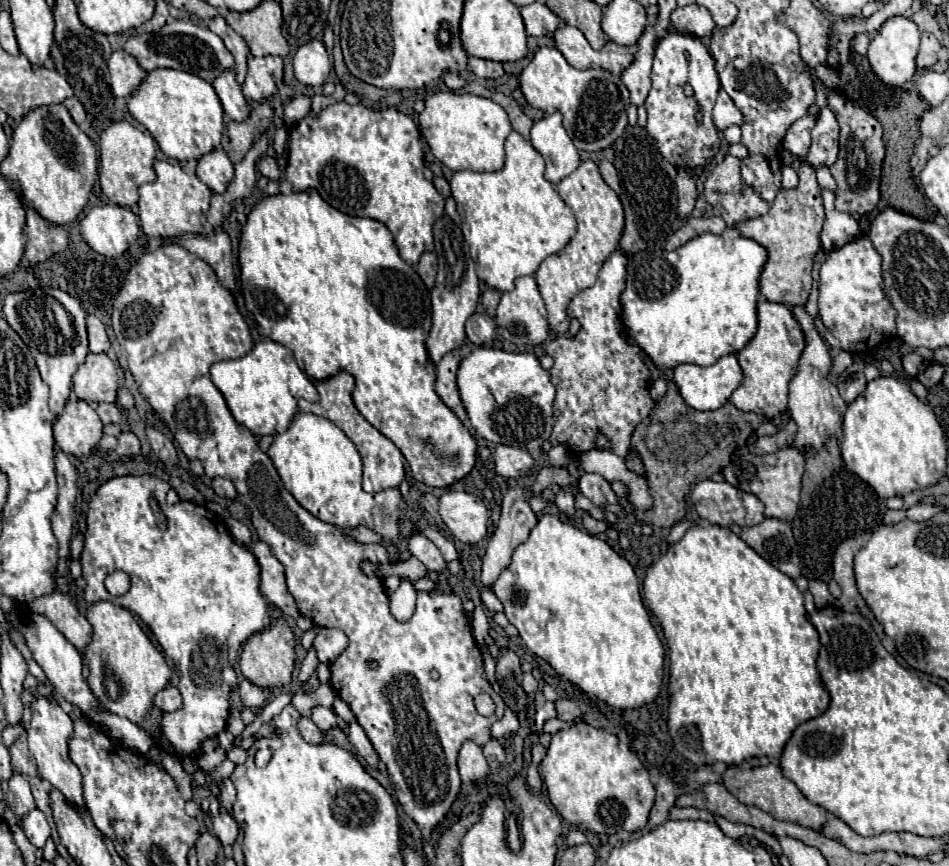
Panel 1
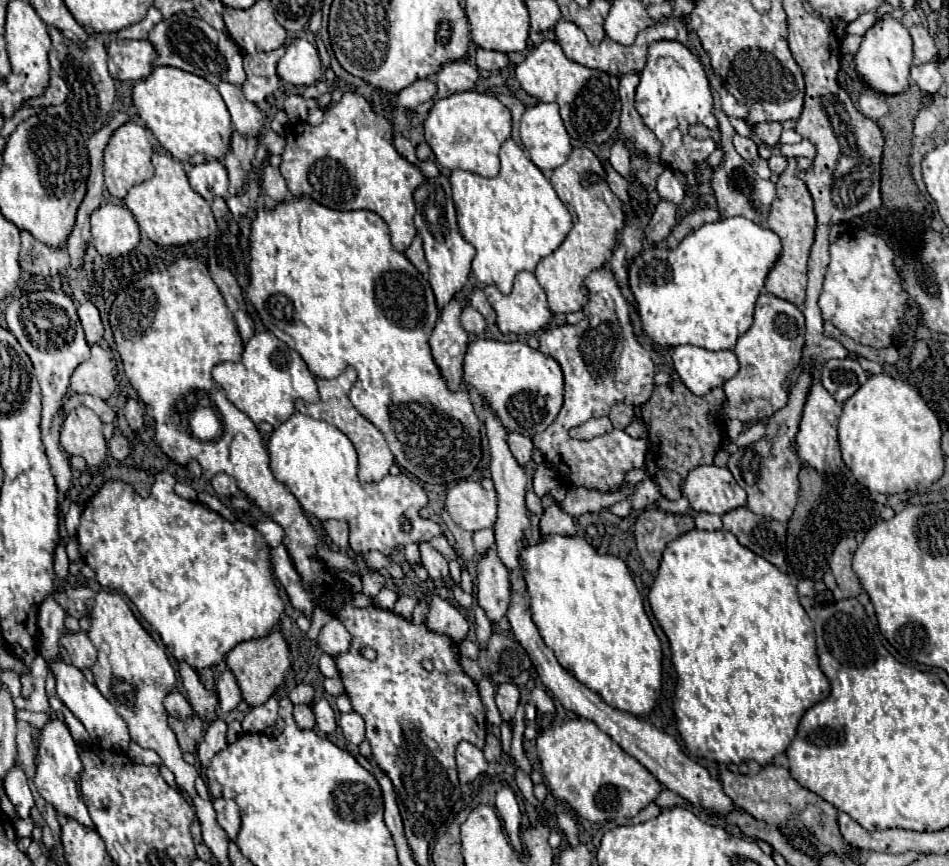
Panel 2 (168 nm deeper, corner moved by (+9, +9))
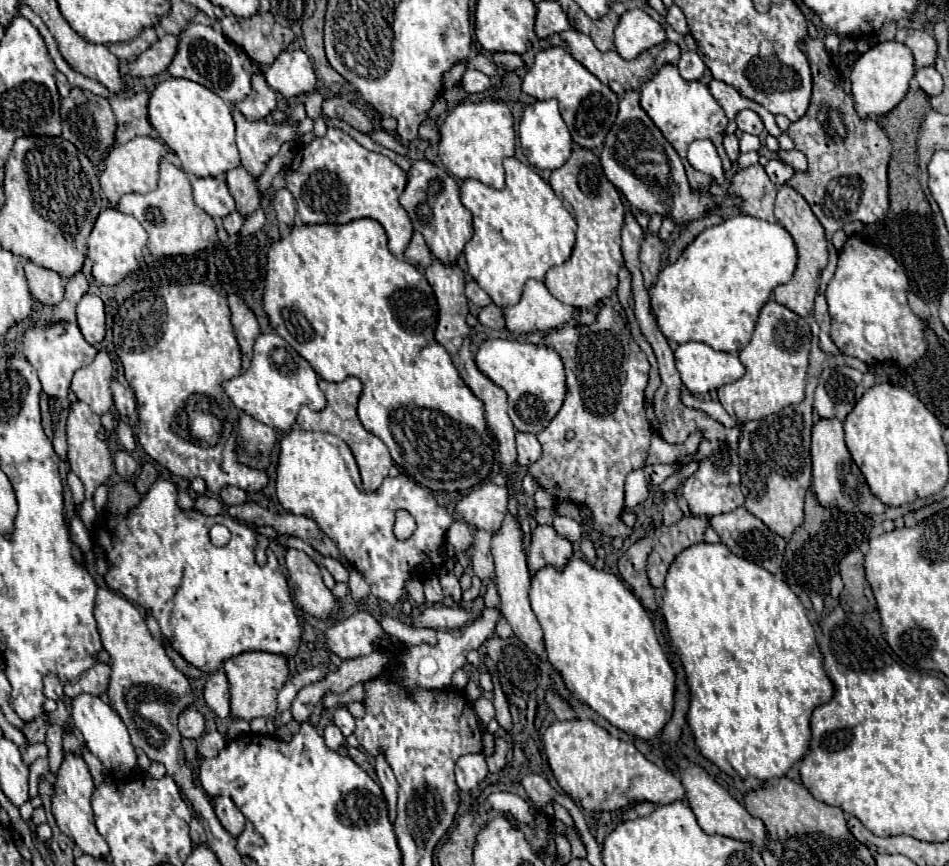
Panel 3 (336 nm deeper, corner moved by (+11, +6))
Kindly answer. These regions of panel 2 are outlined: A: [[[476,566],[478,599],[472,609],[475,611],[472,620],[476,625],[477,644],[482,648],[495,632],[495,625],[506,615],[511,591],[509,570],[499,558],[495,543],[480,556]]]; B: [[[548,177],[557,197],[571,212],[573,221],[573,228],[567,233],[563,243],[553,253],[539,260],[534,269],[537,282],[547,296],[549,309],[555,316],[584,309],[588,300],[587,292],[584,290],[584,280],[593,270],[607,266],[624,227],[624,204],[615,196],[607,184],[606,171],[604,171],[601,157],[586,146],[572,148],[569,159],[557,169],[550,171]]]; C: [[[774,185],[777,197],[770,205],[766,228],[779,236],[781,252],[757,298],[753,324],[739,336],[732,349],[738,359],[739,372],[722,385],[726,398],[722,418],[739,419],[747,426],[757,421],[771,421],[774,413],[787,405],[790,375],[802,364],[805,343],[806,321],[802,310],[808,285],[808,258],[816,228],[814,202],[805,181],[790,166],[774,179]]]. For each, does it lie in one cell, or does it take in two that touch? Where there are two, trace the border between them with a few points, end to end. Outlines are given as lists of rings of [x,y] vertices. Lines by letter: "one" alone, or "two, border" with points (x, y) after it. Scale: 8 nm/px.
A: two, border (476, 603), (485, 614), (494, 625)
B: one
C: two, border (763, 290), (792, 302), (801, 310)

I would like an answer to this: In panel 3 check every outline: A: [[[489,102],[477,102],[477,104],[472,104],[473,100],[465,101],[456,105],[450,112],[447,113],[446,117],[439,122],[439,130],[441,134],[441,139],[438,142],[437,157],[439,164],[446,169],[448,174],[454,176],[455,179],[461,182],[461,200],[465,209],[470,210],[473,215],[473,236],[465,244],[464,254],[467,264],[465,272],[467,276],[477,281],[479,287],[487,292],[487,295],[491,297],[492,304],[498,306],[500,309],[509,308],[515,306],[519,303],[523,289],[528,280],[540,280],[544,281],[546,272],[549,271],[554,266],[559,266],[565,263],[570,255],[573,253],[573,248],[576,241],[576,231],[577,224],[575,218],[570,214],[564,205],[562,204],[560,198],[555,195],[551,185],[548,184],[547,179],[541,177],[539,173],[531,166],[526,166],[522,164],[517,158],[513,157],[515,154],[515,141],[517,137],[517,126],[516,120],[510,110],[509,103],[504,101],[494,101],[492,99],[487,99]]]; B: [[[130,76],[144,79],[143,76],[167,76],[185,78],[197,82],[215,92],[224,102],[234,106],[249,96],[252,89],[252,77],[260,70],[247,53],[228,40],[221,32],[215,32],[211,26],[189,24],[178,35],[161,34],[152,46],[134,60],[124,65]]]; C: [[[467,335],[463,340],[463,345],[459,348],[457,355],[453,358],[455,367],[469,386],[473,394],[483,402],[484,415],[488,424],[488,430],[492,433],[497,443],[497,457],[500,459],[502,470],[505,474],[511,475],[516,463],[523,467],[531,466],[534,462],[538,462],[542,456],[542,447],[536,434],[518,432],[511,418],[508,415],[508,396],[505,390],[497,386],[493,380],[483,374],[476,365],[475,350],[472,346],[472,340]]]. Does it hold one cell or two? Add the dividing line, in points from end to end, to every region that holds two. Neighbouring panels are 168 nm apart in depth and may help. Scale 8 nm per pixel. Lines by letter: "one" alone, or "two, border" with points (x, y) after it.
A: two, border (512, 157), (502, 163), (505, 175), (502, 189), (474, 178), (461, 182)
B: two, border (178, 35), (177, 49), (165, 70), (166, 73)
C: two, border (517, 431), (515, 433), (516, 462)

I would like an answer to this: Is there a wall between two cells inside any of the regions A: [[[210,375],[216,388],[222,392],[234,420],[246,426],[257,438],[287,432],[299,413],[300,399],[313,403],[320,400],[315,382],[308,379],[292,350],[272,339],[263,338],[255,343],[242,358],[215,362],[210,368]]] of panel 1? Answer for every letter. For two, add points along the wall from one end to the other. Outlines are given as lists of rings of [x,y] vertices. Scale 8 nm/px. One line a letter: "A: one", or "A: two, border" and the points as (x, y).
A: one

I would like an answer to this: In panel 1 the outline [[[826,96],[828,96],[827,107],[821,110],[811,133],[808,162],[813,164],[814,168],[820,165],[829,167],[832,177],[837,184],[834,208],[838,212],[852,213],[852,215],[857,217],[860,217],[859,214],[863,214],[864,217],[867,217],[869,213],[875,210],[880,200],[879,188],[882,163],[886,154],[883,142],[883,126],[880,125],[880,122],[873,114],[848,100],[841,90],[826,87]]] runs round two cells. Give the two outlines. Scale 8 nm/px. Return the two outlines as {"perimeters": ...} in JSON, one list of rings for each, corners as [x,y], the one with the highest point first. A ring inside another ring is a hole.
{"perimeters":[[[[826,87],[826,96],[828,96],[827,107],[832,110],[833,115],[836,116],[837,125],[839,127],[839,153],[836,162],[829,166],[833,179],[837,184],[835,189],[834,208],[838,212],[852,213],[857,217],[863,214],[867,217],[878,206],[880,200],[880,181],[882,172],[882,163],[886,154],[885,144],[883,142],[883,126],[880,125],[878,119],[859,105],[855,105],[848,100],[841,90]]],[[[824,107],[819,115],[811,133],[811,147],[807,157],[814,168],[820,165],[832,166],[839,153],[839,127],[836,116],[828,107]]]]}

